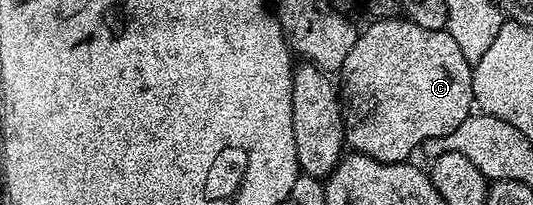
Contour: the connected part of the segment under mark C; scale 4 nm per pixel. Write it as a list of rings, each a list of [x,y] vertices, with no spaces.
[[[403,16],[373,20],[359,30],[338,77],[349,150],[378,163],[407,162],[426,140],[450,135],[474,112],[473,62],[462,55],[447,28],[426,31]]]

